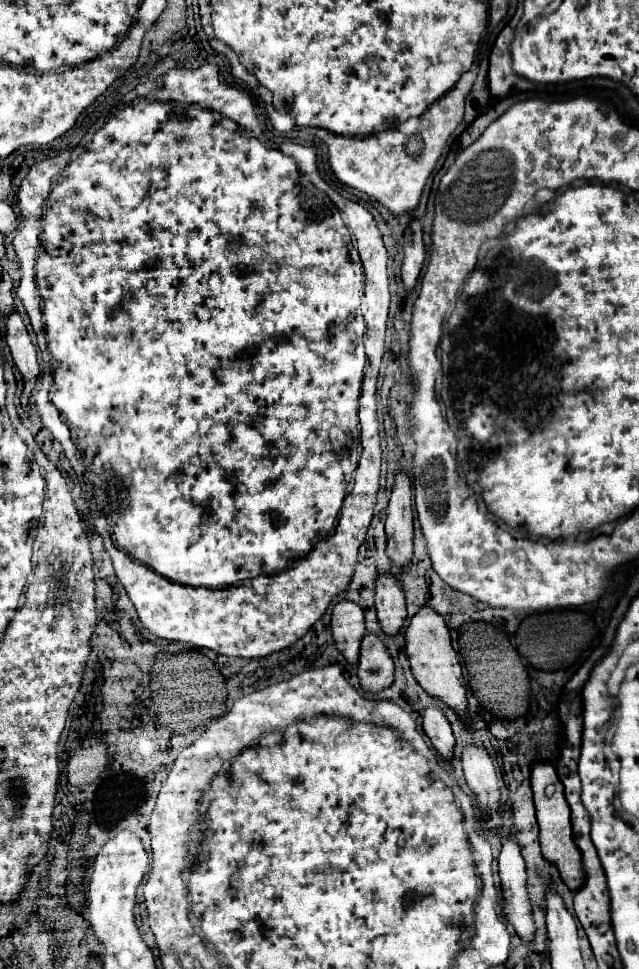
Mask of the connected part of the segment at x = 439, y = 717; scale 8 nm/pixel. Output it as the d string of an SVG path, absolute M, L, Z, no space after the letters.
M429 705L423 711L423 731L431 739L433 747L443 755L443 759L451 759L453 757L455 737L451 733L447 717L443 715L443 711L439 707Z

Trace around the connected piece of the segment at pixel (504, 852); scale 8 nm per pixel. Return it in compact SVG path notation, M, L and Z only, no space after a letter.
M509 833L503 841L501 853L499 853L499 875L501 875L501 887L505 897L505 909L509 923L515 927L517 935L529 943L533 939L535 927L531 917L531 903L527 897L527 873L525 873L525 861L521 857L521 847L515 841L515 835Z

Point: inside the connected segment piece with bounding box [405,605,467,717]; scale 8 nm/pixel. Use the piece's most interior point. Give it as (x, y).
(434, 663)

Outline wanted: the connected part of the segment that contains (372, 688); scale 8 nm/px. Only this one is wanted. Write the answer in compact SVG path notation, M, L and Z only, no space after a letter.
M367 633L361 641L359 653L359 679L361 687L369 693L379 693L393 683L393 659L385 643L375 633Z

